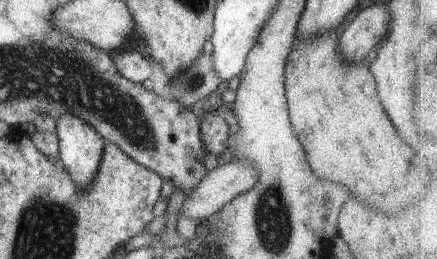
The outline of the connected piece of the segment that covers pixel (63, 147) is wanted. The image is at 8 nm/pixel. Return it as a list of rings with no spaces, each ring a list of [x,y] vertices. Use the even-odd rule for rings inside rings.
[[[60,114],[55,128],[58,158],[78,188],[84,187],[96,171],[105,141],[91,125],[74,114]]]

